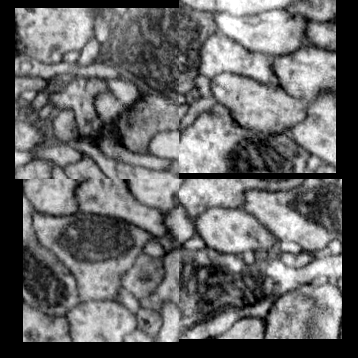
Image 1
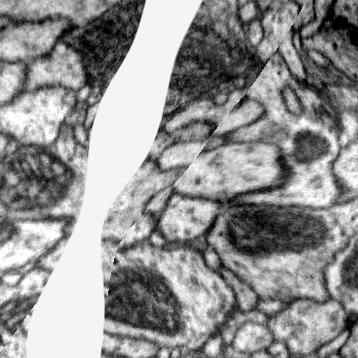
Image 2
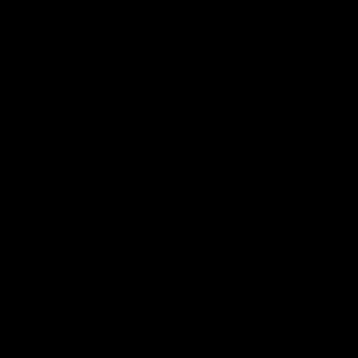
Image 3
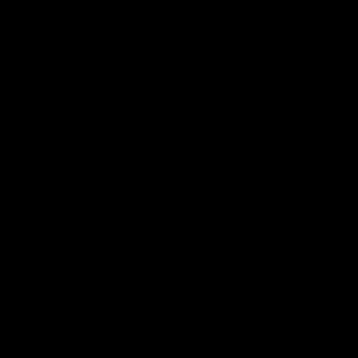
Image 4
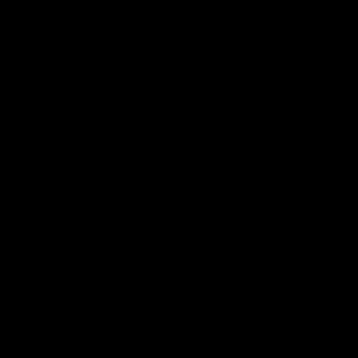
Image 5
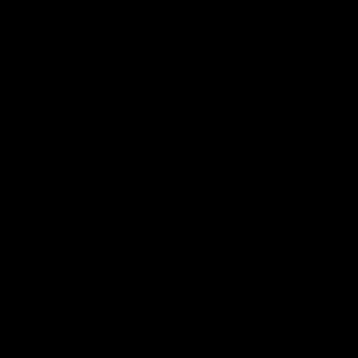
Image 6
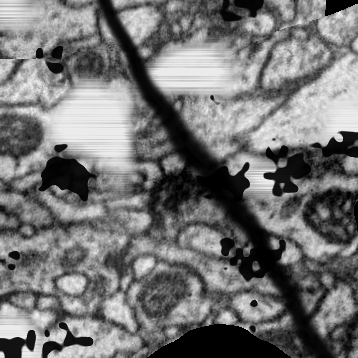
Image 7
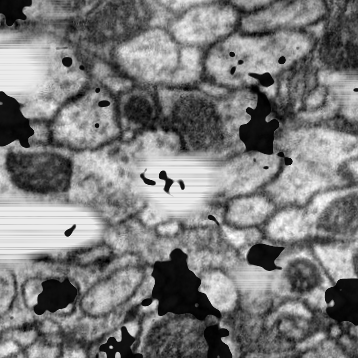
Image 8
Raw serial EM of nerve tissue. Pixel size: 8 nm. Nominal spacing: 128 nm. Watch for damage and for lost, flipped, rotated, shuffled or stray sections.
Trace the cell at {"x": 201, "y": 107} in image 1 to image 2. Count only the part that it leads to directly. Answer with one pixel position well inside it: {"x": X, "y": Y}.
{"x": 80, "y": 134}

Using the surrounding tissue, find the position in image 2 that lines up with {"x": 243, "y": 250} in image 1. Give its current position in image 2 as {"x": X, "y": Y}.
{"x": 32, "y": 277}

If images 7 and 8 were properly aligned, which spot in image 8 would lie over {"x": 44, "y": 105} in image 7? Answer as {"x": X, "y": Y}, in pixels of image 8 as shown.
{"x": 73, "y": 151}

